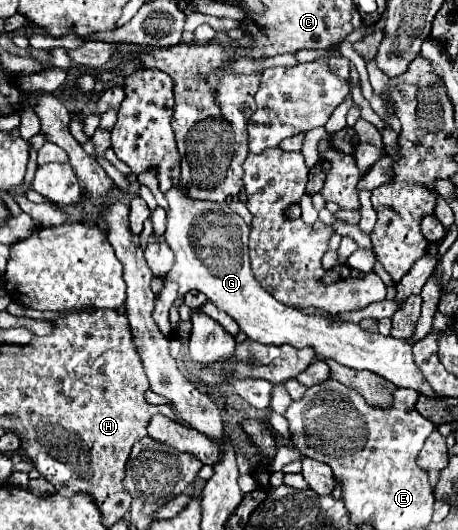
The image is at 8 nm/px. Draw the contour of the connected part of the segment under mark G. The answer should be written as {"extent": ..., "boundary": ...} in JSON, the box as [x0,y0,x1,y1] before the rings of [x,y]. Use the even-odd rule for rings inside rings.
{"extent":[164,186,440,398],"boundary":[[[182,186],[170,188],[164,196],[168,200],[168,224],[164,238],[176,256],[176,264],[166,278],[180,286],[175,306],[183,304],[184,294],[198,290],[206,294],[212,304],[232,316],[250,340],[276,346],[290,344],[294,348],[310,346],[318,358],[330,358],[354,370],[370,370],[392,382],[396,388],[412,388],[422,396],[440,398],[416,368],[412,344],[392,336],[382,336],[380,332],[366,332],[354,322],[310,316],[286,304],[278,304],[278,300],[270,296],[254,278],[248,260],[250,228],[228,208],[228,204],[190,200],[190,196],[186,196],[186,188]]]}

